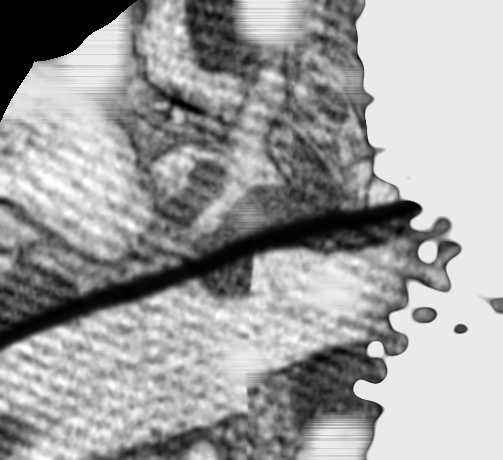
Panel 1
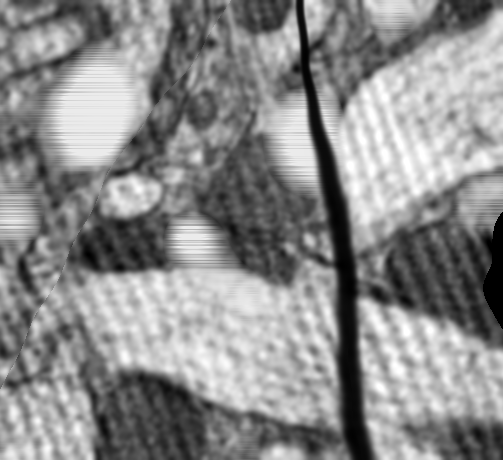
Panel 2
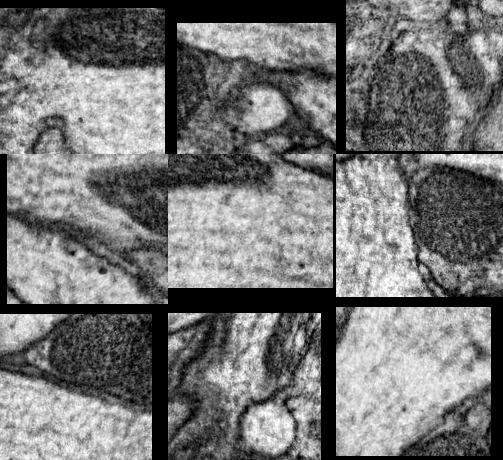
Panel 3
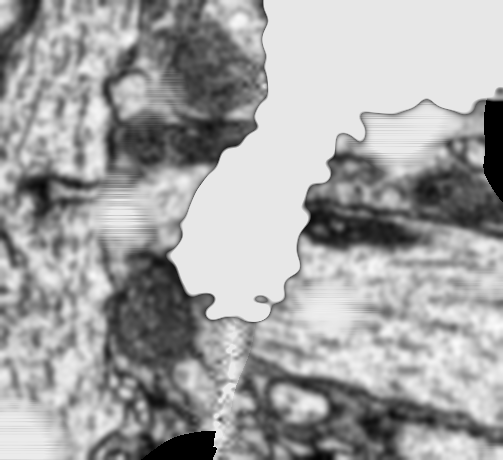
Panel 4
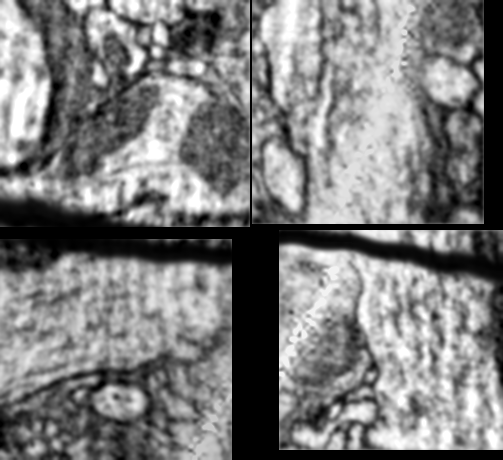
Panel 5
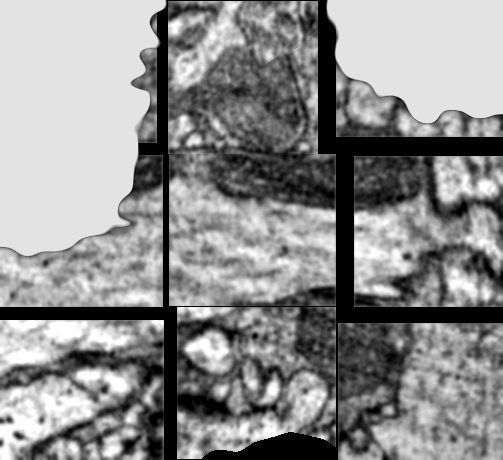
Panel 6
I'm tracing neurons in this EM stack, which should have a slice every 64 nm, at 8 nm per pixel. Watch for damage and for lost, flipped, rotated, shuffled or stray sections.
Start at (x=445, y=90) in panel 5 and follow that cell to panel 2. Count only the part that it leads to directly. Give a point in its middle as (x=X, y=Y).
(x=44, y=44)

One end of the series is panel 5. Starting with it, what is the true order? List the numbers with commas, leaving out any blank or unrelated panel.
5, 4, 6, 1, 2, 3

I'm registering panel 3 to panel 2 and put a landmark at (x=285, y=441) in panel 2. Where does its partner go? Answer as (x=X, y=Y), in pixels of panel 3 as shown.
(x=268, y=83)

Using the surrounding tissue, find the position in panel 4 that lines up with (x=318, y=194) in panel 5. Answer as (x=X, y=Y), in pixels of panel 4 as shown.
(x=95, y=108)

